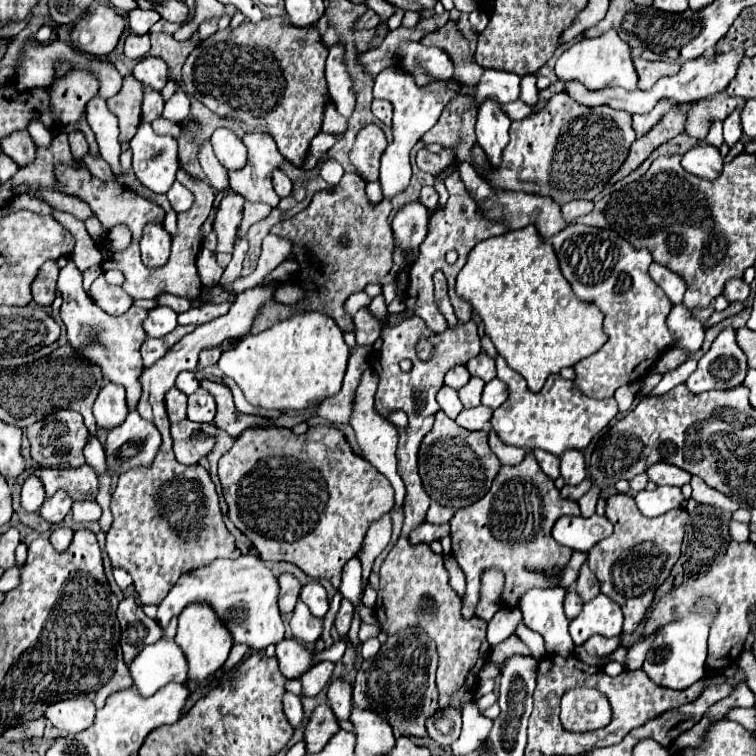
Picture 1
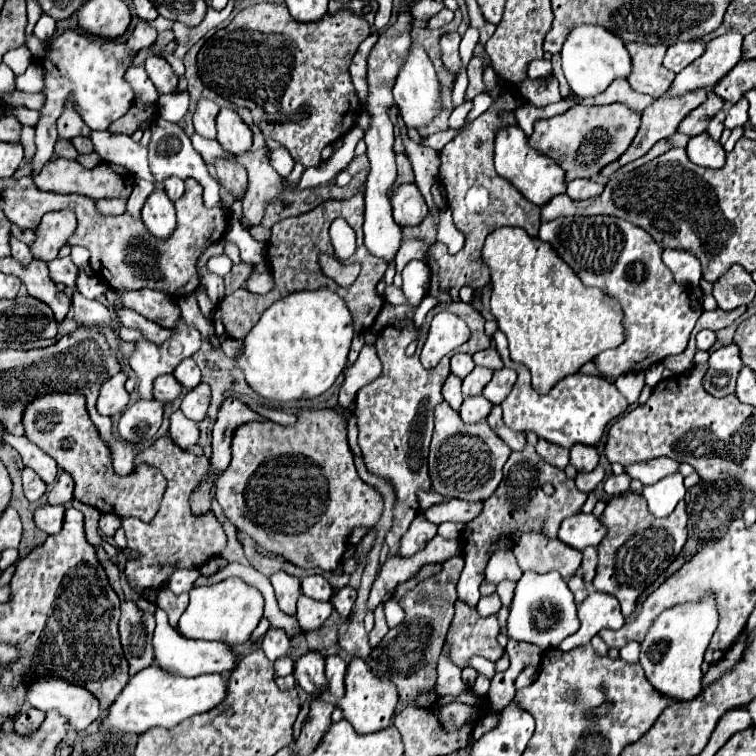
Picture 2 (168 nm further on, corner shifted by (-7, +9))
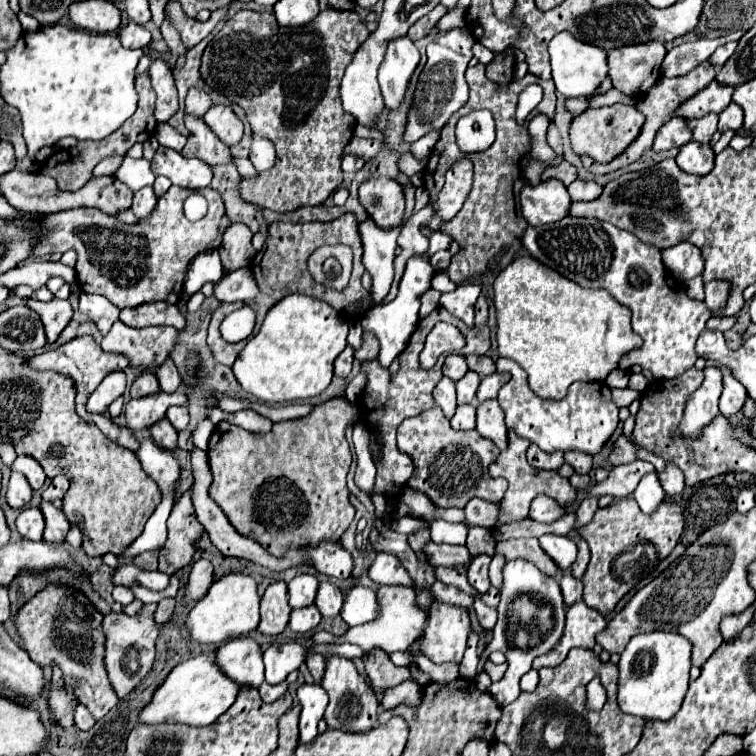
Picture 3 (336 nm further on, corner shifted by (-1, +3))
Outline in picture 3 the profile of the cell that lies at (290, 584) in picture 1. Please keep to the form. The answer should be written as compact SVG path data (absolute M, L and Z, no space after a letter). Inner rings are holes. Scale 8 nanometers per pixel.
M276 581L272 583L260 603L260 625L258 631L264 635L280 635L290 619L290 605L288 605L288 597L286 597L286 583L284 581Z

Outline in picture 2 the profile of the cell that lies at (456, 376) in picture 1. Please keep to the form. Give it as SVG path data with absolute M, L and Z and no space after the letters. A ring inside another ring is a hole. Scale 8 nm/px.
M456 353L450 363L452 363L452 373L460 379L464 379L474 369L472 355L466 355L466 353Z

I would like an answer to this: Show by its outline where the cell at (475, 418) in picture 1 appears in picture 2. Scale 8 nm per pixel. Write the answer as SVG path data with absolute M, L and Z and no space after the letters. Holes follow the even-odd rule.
M476 395L476 397L464 399L464 403L460 407L460 417L464 423L478 423L488 417L492 407L494 405L484 395Z

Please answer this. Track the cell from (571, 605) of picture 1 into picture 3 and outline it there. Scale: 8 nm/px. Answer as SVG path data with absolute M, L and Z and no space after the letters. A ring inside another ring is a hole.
M570 573L562 575L560 587L562 587L562 597L564 597L564 605L566 607L570 607L572 603L582 599L582 581L574 579Z

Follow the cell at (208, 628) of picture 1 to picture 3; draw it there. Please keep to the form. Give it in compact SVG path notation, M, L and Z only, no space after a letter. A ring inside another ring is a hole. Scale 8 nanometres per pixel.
M230 573L214 581L208 593L192 607L192 611L188 613L186 629L190 633L190 639L198 643L220 645L228 639L248 635L258 627L258 621L260 621L260 595L256 581L250 575Z

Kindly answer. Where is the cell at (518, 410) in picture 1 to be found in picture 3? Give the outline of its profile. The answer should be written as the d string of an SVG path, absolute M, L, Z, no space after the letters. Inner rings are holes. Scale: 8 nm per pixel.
M498 359L498 371L508 371L512 379L498 393L500 407L506 415L506 427L516 431L520 437L530 439L542 451L570 451L578 449L590 455L600 453L604 443L612 437L618 427L618 407L612 401L610 387L606 383L572 383L566 397L560 401L542 399L530 387L526 371L510 359Z

